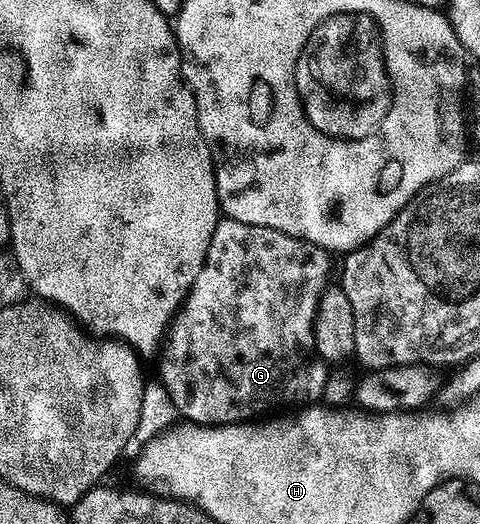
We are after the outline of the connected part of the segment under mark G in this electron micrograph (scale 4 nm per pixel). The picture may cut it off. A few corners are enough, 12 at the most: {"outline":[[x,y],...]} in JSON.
{"outline":[[221,218],[159,383],[190,424],[323,397],[327,248]]}

